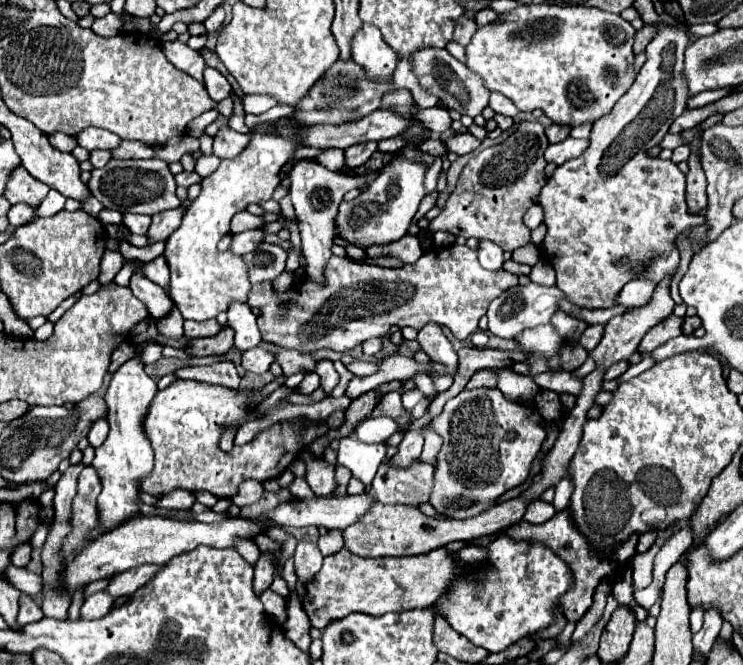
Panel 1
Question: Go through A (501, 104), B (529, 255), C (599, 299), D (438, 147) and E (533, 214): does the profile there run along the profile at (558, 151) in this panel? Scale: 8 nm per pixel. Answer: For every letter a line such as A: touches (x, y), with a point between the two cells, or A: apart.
A: apart
B: apart
C: touches (578, 156)
D: apart
E: apart

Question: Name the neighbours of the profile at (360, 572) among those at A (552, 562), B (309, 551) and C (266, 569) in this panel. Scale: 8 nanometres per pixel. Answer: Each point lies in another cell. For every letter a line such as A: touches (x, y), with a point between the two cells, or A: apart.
A: touches (454, 576)
B: touches (316, 573)
C: apart

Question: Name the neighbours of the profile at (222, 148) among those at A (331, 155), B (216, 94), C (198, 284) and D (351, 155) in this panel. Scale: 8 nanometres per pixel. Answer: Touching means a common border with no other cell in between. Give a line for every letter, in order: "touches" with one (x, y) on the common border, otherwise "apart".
A: apart
B: apart
C: touches (240, 152)
D: apart

